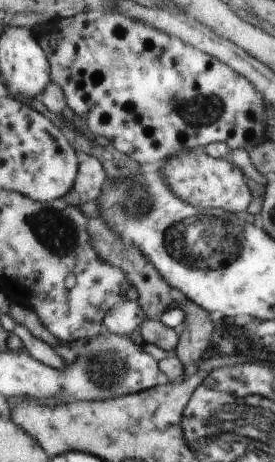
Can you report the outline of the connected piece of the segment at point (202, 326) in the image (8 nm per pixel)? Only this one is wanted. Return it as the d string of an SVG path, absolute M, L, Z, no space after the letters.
M186 299L179 307L186 313L186 320L180 329L180 343L176 349L184 369L189 365L197 365L209 347L214 324L209 314Z

